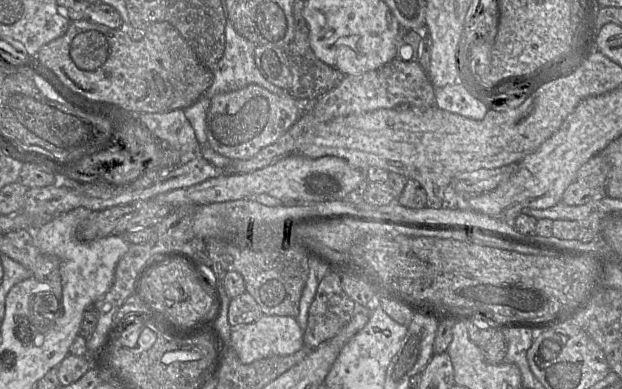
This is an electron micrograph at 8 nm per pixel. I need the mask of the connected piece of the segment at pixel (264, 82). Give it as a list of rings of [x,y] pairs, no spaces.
[[[226,17],[225,24],[225,51],[213,70],[212,85],[204,92],[204,96],[212,99],[218,94],[240,90],[249,85],[258,85],[273,94],[289,94],[269,82],[256,66],[254,50],[256,45],[241,36],[233,28]]]

